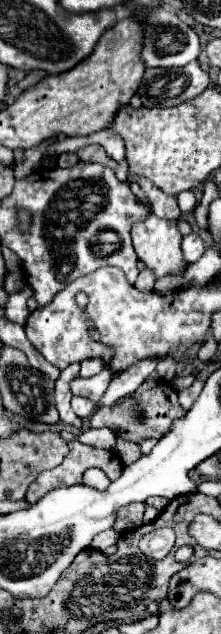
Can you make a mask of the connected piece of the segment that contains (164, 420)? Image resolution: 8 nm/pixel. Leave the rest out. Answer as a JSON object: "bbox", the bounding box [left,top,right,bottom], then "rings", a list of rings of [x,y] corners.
{"bbox":[92,377,184,443],"rings":[[[150,377],[144,381],[138,391],[132,395],[132,405],[134,407],[124,407],[124,399],[112,407],[98,407],[98,411],[92,417],[92,427],[110,427],[118,437],[128,439],[132,443],[142,443],[144,439],[160,439],[164,437],[172,421],[184,417],[184,409],[178,405],[176,391],[162,379]]]}

